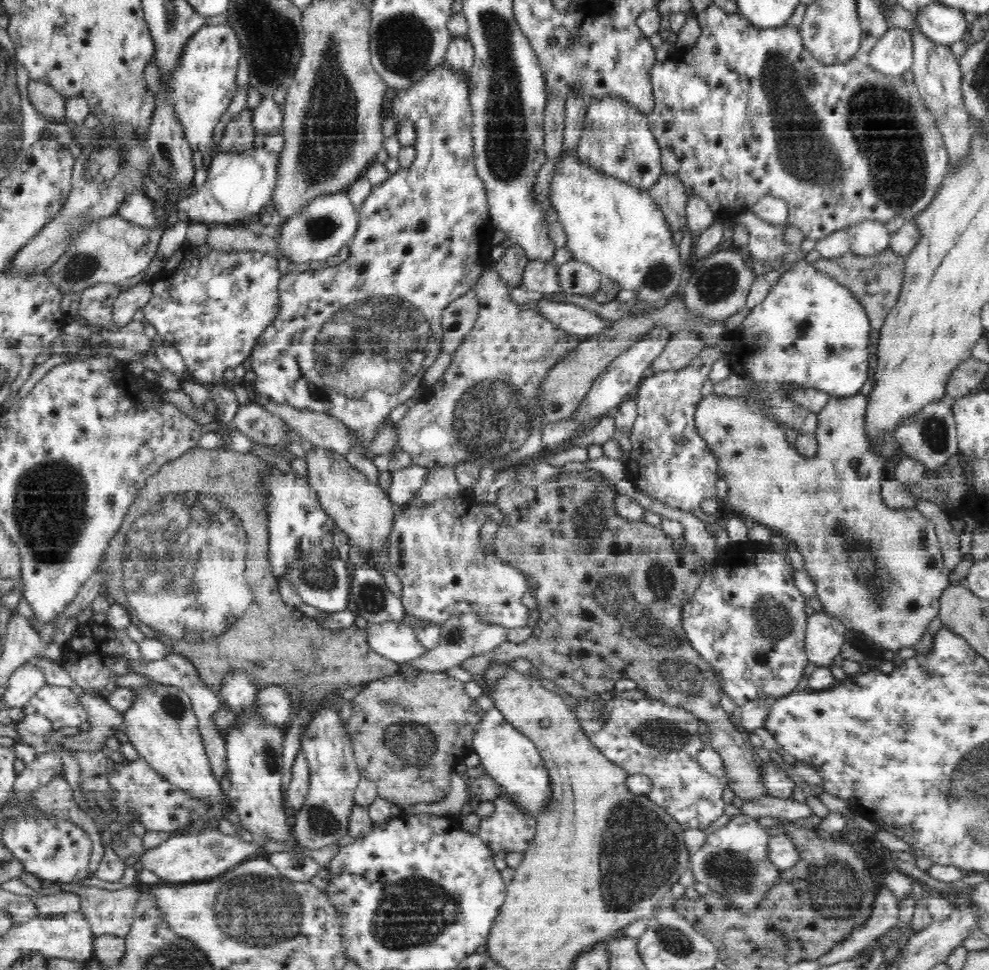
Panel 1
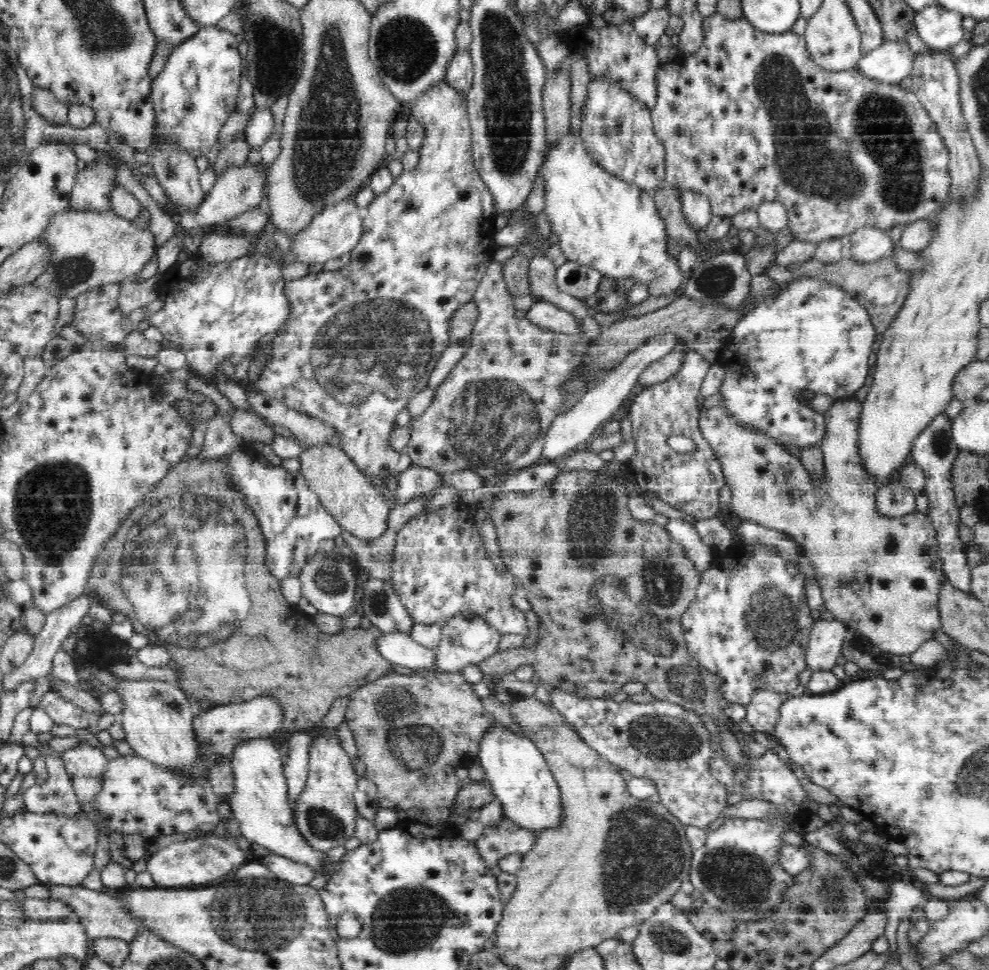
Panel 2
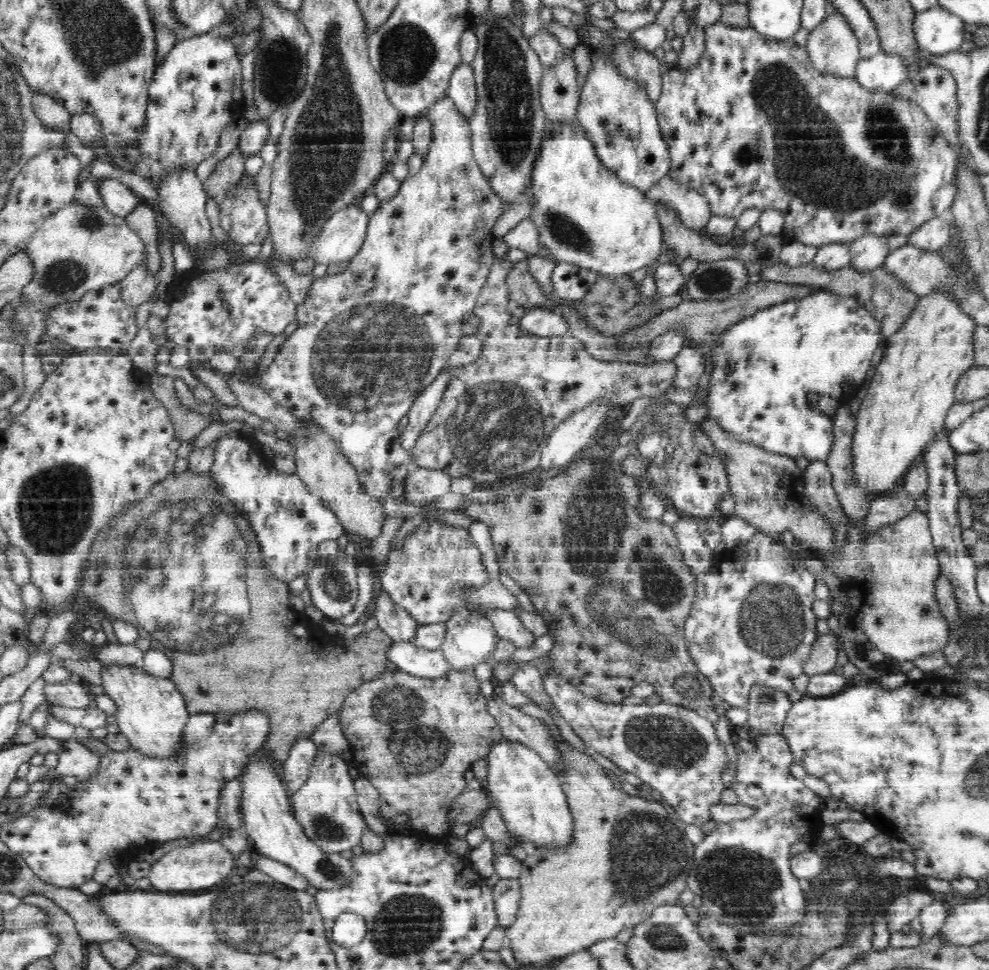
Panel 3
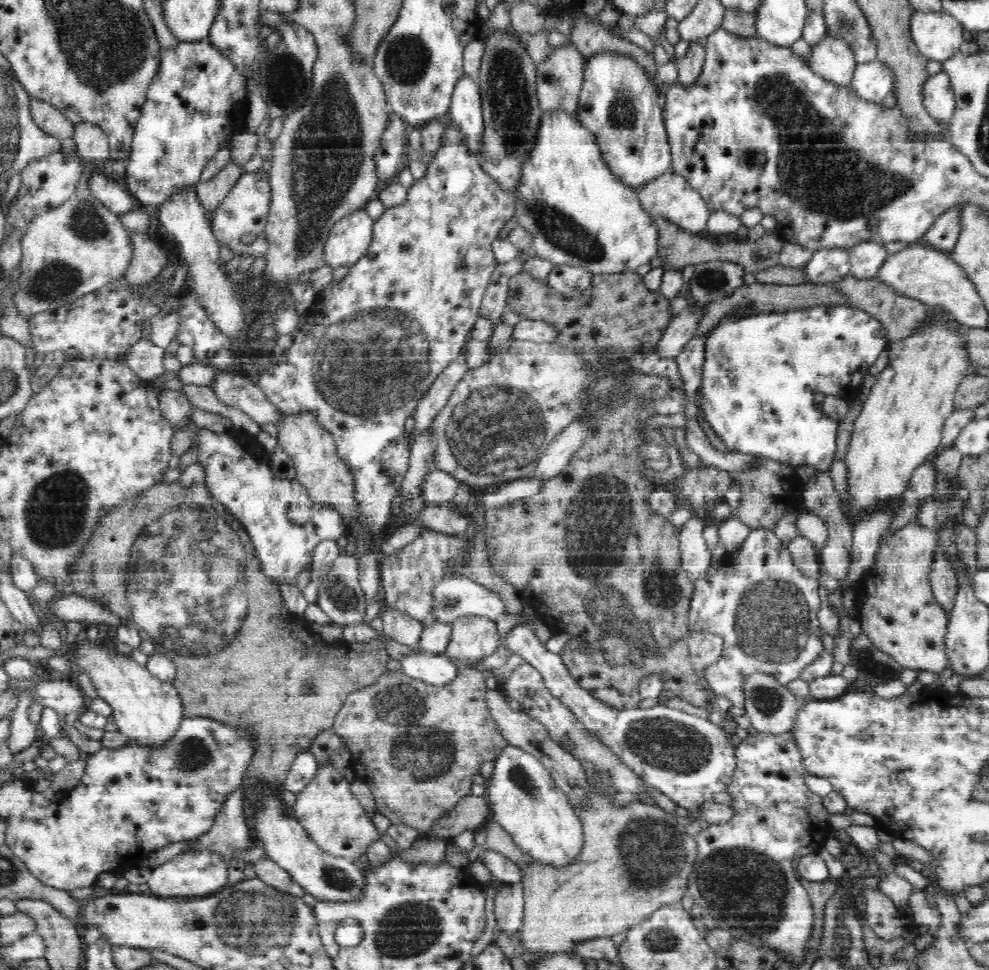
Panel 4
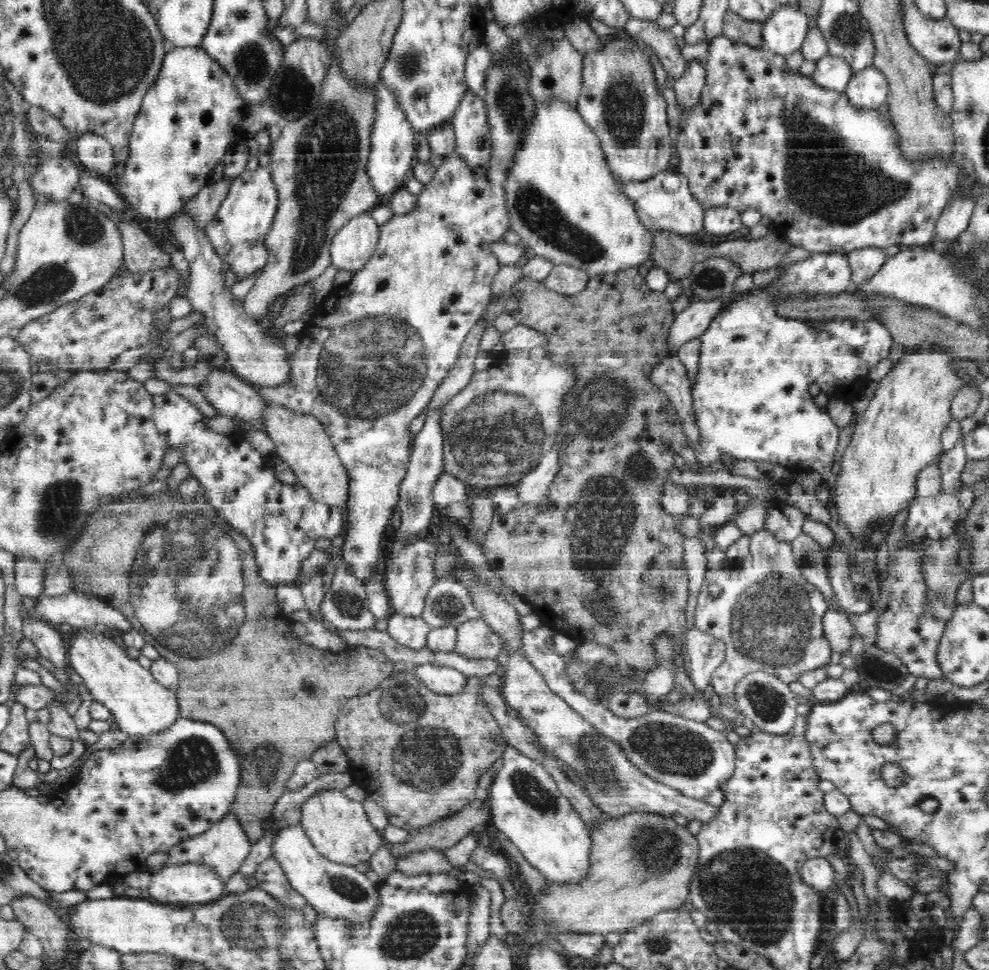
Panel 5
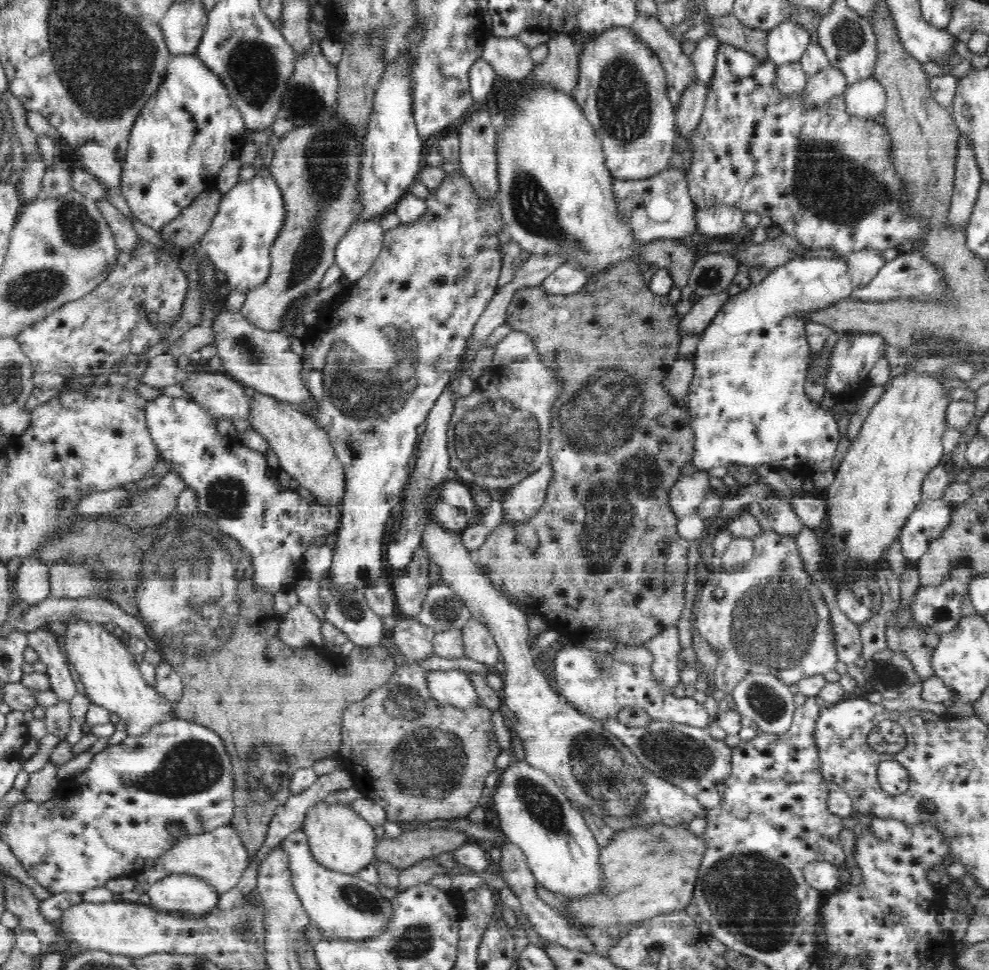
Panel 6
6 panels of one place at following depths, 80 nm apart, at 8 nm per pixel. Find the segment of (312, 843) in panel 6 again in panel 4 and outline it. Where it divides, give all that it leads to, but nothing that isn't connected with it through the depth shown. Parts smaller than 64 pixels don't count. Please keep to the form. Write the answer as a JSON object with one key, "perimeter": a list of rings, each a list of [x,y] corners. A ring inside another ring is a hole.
{"perimeter":[[[332,765],[318,767],[310,782],[297,794],[293,818],[302,824],[308,837],[327,855],[353,860],[368,855],[369,848],[380,840],[380,834],[341,772],[342,769]]]}

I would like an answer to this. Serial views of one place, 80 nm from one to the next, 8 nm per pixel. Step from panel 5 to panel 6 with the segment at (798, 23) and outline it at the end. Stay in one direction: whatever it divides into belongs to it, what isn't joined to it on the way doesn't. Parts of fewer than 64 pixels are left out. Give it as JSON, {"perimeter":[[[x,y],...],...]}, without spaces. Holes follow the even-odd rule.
{"perimeter":[[[788,16],[785,22],[767,33],[767,56],[777,67],[787,62],[800,61],[809,44],[810,32],[800,24],[792,22]]]}

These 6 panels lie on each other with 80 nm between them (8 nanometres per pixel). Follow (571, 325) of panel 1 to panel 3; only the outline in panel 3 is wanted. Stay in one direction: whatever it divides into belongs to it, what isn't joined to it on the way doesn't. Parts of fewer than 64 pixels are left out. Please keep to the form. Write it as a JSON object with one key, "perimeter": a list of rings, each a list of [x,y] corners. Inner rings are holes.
{"perimeter":[[[542,307],[527,310],[518,324],[524,335],[538,336],[539,339],[544,336],[566,337],[570,331],[562,313],[542,310]]]}

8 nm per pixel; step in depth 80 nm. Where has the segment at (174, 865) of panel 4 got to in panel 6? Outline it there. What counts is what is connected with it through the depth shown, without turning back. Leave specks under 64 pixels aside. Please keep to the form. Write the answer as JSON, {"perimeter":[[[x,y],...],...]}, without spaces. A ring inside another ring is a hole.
{"perimeter":[[[169,877],[152,884],[147,891],[150,905],[163,914],[180,914],[202,918],[217,908],[220,896],[203,880],[190,877]]]}

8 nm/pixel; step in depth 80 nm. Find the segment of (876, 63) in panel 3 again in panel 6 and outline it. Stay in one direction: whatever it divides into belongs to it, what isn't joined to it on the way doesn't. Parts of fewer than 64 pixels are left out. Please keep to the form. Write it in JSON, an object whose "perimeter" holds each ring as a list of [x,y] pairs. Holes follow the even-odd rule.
{"perimeter":[[[873,76],[848,86],[843,96],[846,101],[845,110],[863,120],[874,120],[883,112],[887,102],[886,91]]]}

